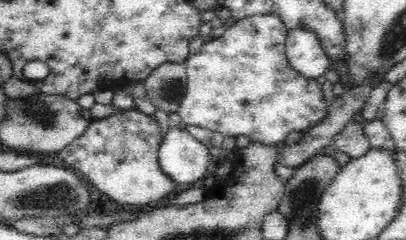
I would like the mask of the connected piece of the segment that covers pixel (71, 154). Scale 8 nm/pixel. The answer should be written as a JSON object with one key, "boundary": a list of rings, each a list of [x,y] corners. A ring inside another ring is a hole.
{"boundary":[[[137,109],[93,120],[79,138],[61,152],[62,165],[81,175],[117,204],[155,206],[175,190],[175,182],[162,171],[158,150],[162,141],[156,118]]]}

